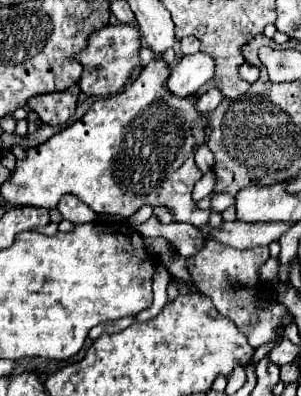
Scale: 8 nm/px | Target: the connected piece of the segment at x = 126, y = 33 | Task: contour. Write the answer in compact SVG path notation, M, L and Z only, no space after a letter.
M124 23L106 25L104 29L92 33L86 41L86 49L78 53L78 63L82 63L84 67L80 79L82 93L90 97L110 97L122 91L132 79L132 71L136 67L142 67L140 49L142 49L142 39L140 39L140 31L134 25L124 25Z

